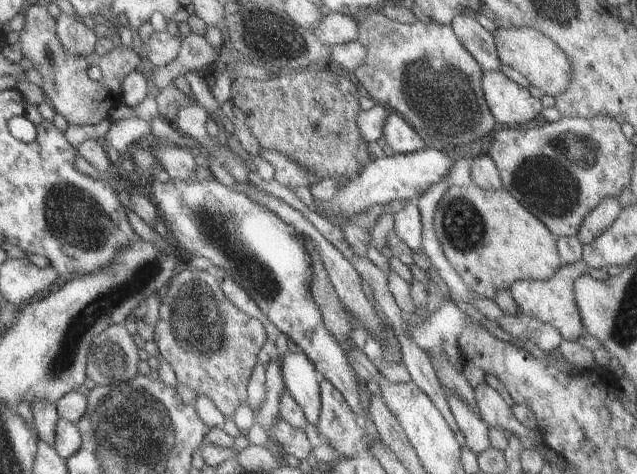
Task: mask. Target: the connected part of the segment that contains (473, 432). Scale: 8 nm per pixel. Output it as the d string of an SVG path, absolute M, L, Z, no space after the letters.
M446 392L445 399L457 430L464 437L465 446L475 455L489 447L488 435L486 435L487 424L481 421L477 413L472 413L472 409L452 393Z

